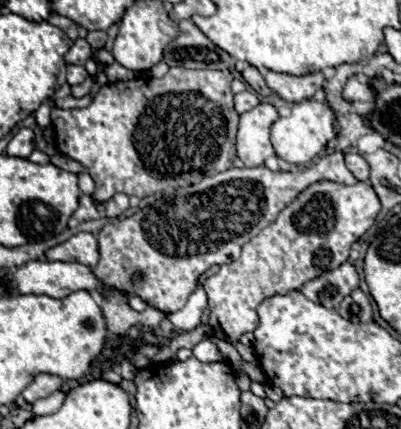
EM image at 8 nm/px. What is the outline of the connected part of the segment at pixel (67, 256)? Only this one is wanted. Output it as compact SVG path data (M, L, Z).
M76 233L68 241L46 251L48 261L78 261L86 267L96 267L98 263L98 241L92 233Z

